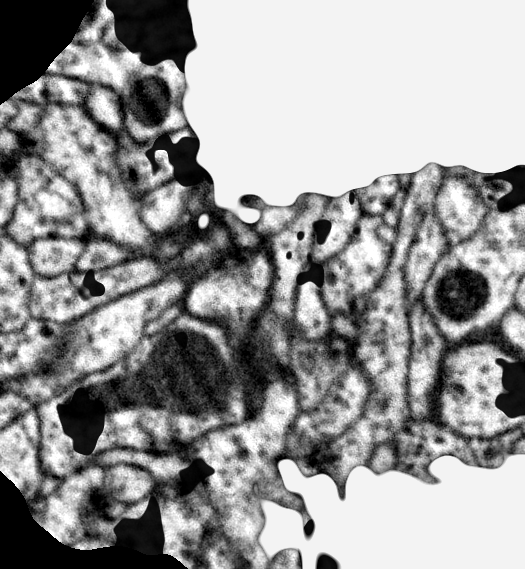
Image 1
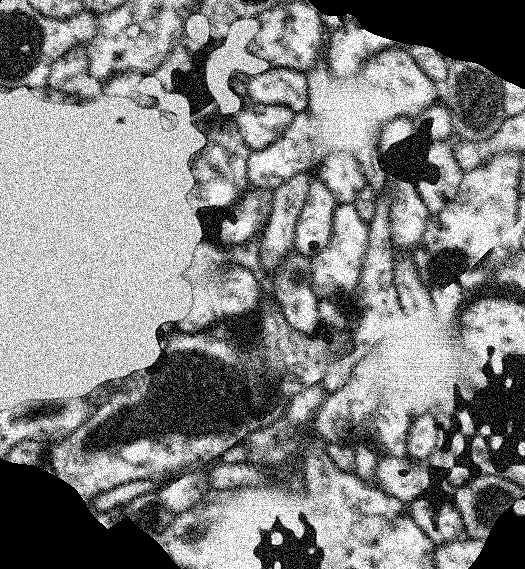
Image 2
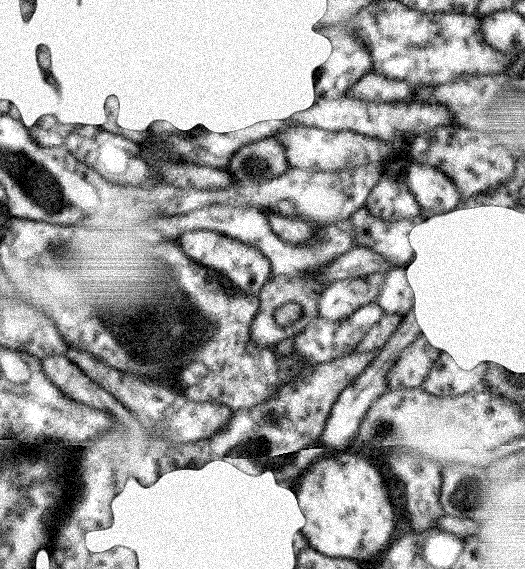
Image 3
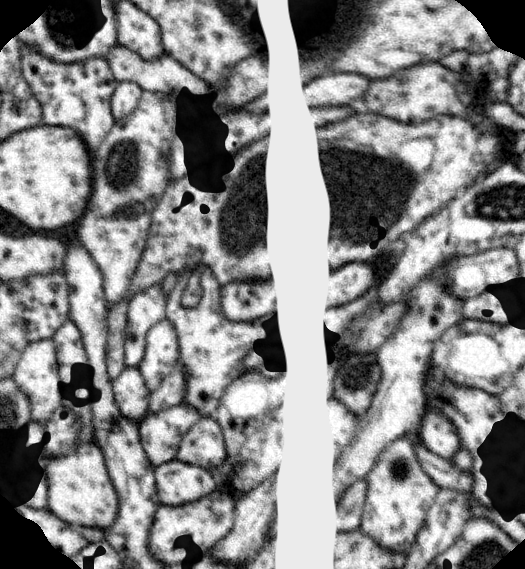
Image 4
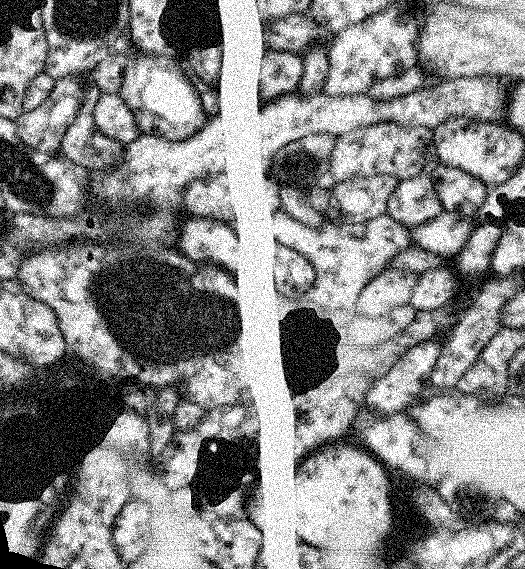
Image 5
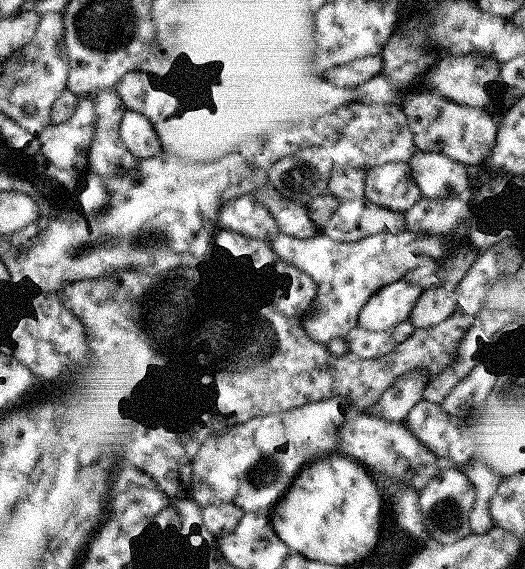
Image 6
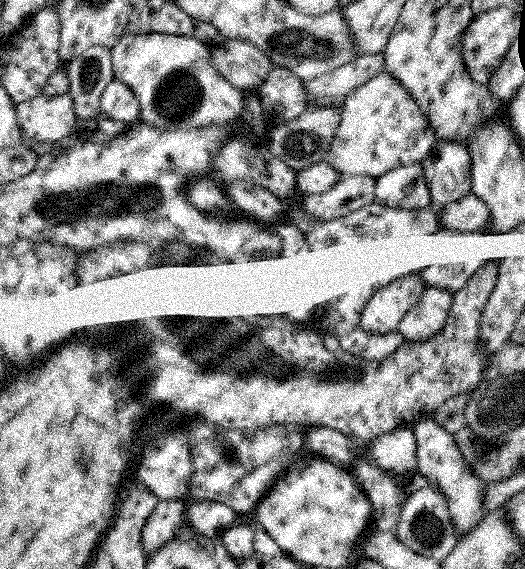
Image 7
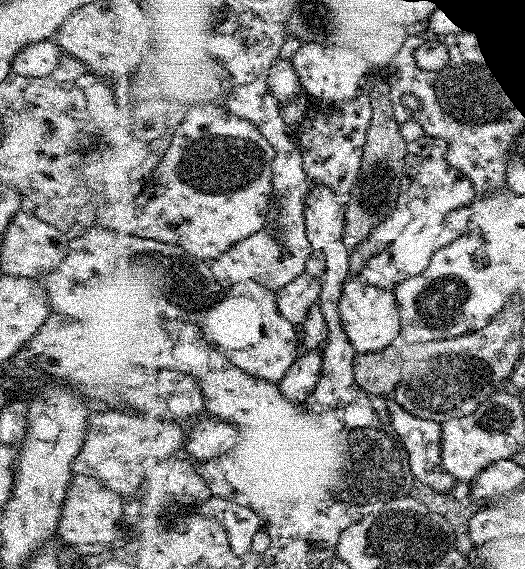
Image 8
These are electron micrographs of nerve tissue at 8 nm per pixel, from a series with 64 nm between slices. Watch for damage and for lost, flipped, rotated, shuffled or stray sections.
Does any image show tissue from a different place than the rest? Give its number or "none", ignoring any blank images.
8

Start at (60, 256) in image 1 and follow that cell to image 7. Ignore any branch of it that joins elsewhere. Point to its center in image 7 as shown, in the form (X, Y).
(117, 101)

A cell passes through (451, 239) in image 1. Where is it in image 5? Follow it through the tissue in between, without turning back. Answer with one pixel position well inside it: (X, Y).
(489, 379)

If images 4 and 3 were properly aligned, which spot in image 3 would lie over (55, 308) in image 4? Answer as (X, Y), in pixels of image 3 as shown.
(396, 404)

